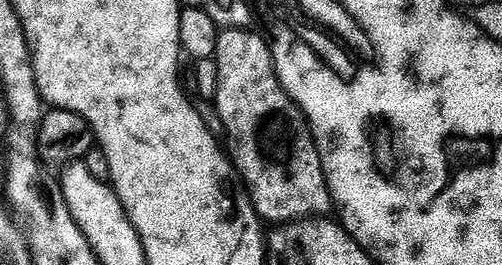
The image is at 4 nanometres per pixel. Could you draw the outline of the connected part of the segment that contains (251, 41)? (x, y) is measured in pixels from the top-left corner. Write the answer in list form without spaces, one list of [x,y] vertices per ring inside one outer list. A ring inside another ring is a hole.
[[[254,29],[223,30],[216,40],[213,59],[219,69],[219,87],[216,90],[213,107],[219,113],[219,122],[227,133],[225,150],[229,155],[235,173],[251,195],[260,219],[270,224],[290,224],[304,220],[323,220],[332,213],[333,199],[327,183],[327,173],[315,143],[315,133],[303,114],[288,96],[275,71],[268,39],[254,34]]]

